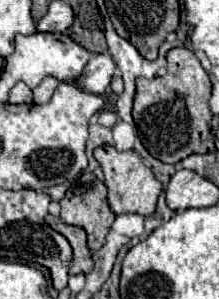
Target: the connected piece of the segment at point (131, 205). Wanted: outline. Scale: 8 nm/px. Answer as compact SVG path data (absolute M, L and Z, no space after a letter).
M99 146L95 150L95 158L103 168L105 174L105 186L107 186L107 200L115 214L135 212L141 216L149 216L155 212L157 198L163 190L163 184L153 176L151 168L147 168L141 160L141 156L135 150L119 152L113 146Z

